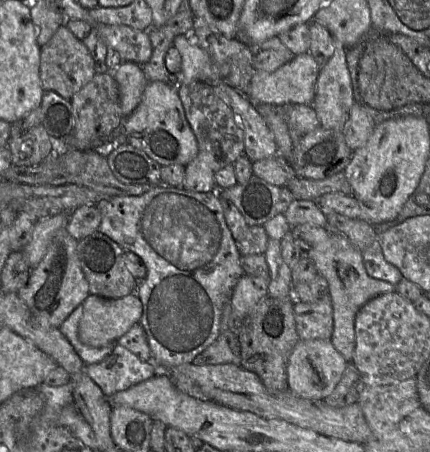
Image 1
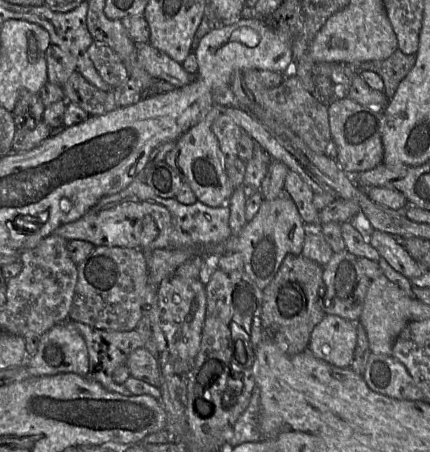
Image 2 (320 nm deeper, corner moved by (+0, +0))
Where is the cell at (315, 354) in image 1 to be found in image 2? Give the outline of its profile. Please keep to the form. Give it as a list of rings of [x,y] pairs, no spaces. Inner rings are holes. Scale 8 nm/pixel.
[[[325,314],[313,328],[307,349],[317,358],[339,368],[348,368],[357,340],[357,321]]]

